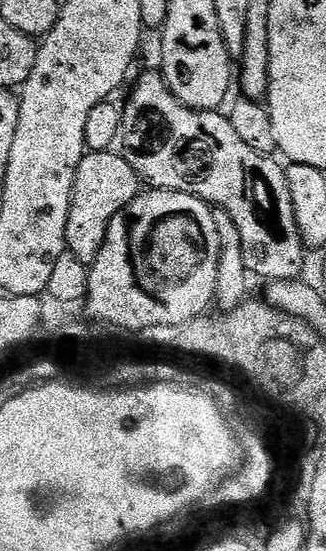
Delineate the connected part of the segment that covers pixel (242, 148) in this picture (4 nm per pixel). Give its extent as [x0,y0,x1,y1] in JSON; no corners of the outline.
[120,72,308,282]

